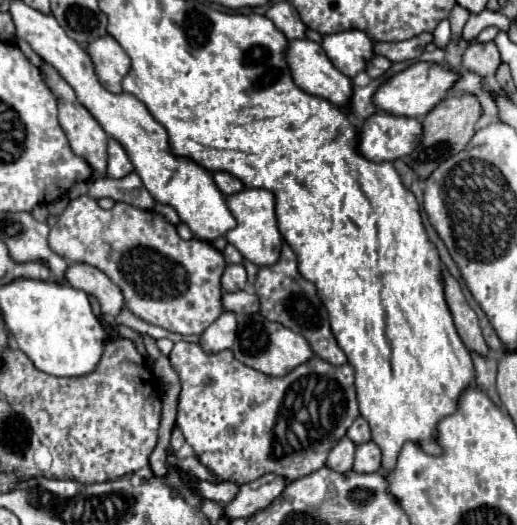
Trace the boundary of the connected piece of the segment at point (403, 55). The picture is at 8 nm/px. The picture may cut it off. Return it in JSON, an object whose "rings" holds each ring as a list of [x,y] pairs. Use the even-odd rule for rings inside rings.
{"rings":[[[424,32],[420,36],[414,36],[410,40],[404,42],[376,42],[374,52],[380,56],[386,56],[392,62],[406,62],[406,60],[414,60],[422,54],[424,46],[430,44],[430,32]]]}

